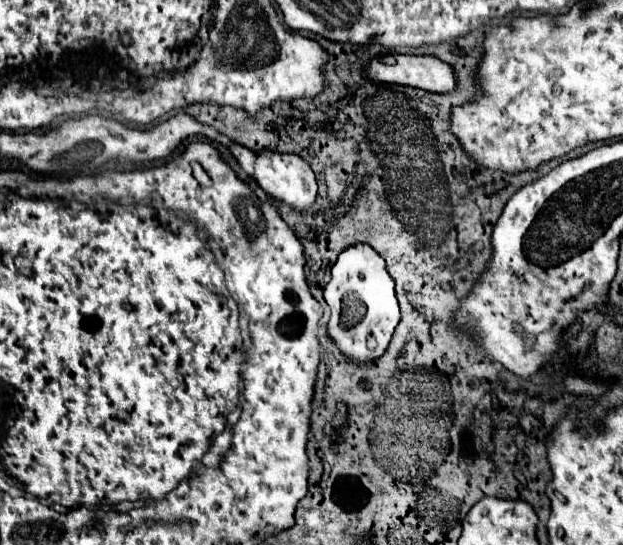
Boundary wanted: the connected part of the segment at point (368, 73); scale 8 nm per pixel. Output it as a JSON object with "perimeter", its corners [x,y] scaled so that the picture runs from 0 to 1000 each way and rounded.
{"perimeter":[[[631,97],[634,116],[615,119],[596,112],[583,123],[583,134],[599,152],[637,152],[685,163],[695,171],[724,167],[730,160],[727,130],[717,116],[689,101],[640,101]]]}

